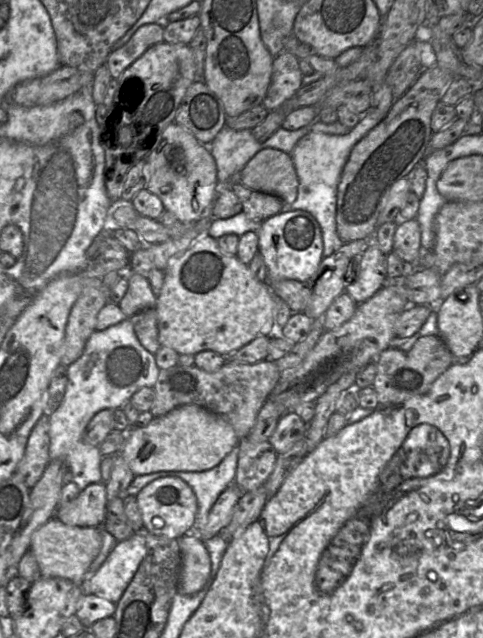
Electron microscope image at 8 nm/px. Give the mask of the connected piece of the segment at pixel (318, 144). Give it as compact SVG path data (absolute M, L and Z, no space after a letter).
M388 112L383 114L366 115L345 135L330 135L310 131L302 137L291 152L296 174L298 177L298 193L291 205L285 205L282 211L303 210L310 213L319 223L323 239L323 257L328 257L338 251L344 244L336 229L337 186L343 168L353 147L377 124Z

